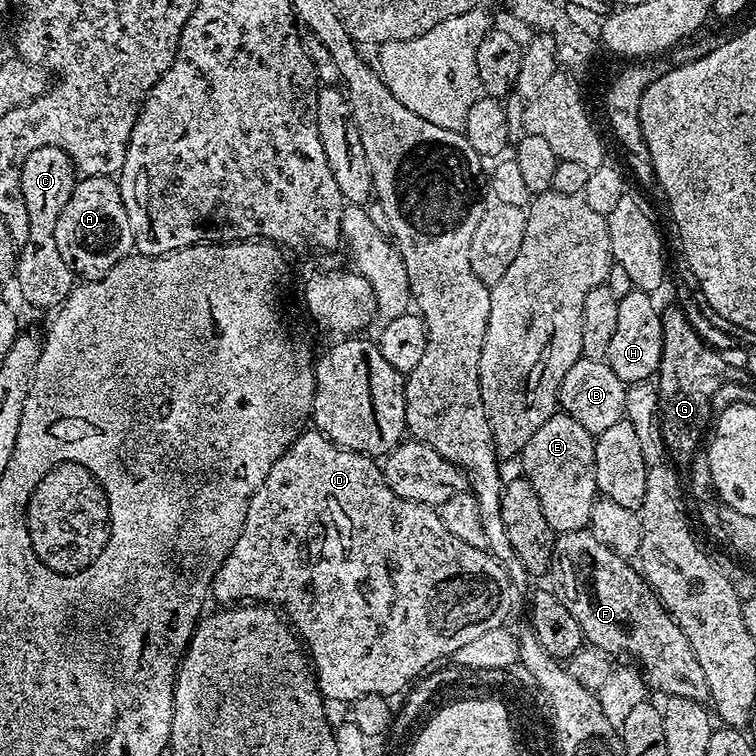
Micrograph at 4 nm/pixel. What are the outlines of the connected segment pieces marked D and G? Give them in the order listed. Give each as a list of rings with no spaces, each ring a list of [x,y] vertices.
[[[305,430],[292,442],[286,454],[282,454],[282,458],[278,458],[278,462],[270,466],[270,474],[266,474],[262,486],[254,490],[250,506],[246,510],[246,522],[242,526],[242,532],[238,534],[238,542],[234,542],[234,550],[230,550],[226,562],[222,562],[212,583],[210,596],[220,606],[236,606],[241,602],[267,602],[272,606],[284,604],[283,611],[290,617],[311,659],[312,670],[316,673],[316,681],[324,699],[342,698],[353,702],[364,695],[395,698],[401,691],[400,696],[413,681],[423,677],[433,666],[439,665],[439,660],[447,661],[454,650],[466,646],[466,642],[486,634],[486,630],[505,627],[507,620],[504,619],[512,604],[512,592],[508,587],[510,581],[501,561],[485,549],[466,546],[459,538],[454,538],[454,534],[450,534],[450,530],[442,526],[442,518],[433,505],[398,498],[398,494],[394,494],[390,486],[386,486],[384,469],[373,457],[339,448],[322,433]]]
[[[672,302],[668,309],[665,307],[661,311],[660,321],[662,322],[662,362],[658,373],[658,391],[660,394],[660,425],[664,428],[662,430],[664,450],[667,459],[677,469],[688,470],[691,469],[697,452],[701,451],[706,440],[706,433],[714,420],[712,399],[718,388],[726,381],[724,360],[720,357],[723,355],[717,349],[713,348],[711,344],[707,344],[696,333],[694,326],[684,315],[679,303]]]

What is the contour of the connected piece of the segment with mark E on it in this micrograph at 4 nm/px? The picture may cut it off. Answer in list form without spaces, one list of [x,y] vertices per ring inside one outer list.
[[[563,410],[542,422],[542,426],[534,430],[534,438],[526,442],[522,453],[522,475],[530,482],[530,486],[534,486],[538,502],[542,502],[546,522],[550,522],[552,531],[557,534],[582,530],[592,523],[592,508],[598,499],[595,449],[593,433],[588,432],[582,422],[567,416]]]

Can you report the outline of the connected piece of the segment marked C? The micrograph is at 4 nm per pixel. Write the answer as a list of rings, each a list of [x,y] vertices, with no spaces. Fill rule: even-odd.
[[[42,146],[34,150],[20,171],[22,198],[26,198],[26,214],[30,214],[30,230],[26,234],[26,242],[18,248],[14,288],[20,291],[21,298],[32,308],[55,310],[74,290],[74,274],[70,266],[62,262],[62,254],[58,254],[54,230],[58,226],[58,214],[62,214],[62,206],[70,202],[77,179],[78,173],[71,158],[54,146]]]

